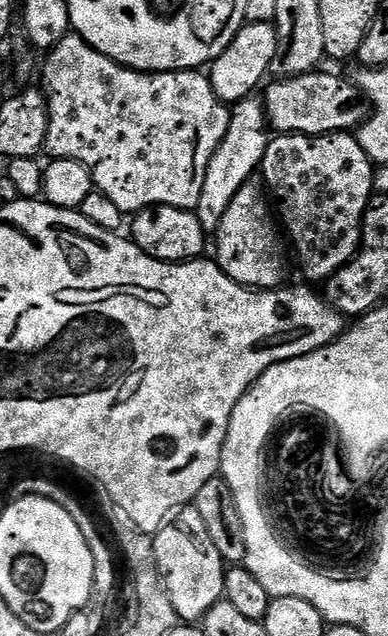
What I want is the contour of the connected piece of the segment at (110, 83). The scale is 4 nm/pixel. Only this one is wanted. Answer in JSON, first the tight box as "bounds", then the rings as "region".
{"bounds":[40,33,231,213],"region":[[[76,33],[68,34],[60,45],[56,45],[45,56],[46,68],[41,68],[40,79],[44,84],[48,109],[50,110],[50,120],[48,121],[48,133],[46,134],[45,154],[50,159],[71,159],[80,161],[90,170],[90,176],[94,178],[94,186],[97,190],[108,197],[108,201],[113,201],[123,213],[137,213],[145,211],[148,207],[179,207],[185,211],[194,211],[200,201],[200,193],[204,193],[204,177],[208,173],[208,165],[216,153],[216,149],[224,141],[228,133],[230,124],[231,108],[216,97],[216,93],[210,84],[209,74],[201,70],[193,71],[155,71],[147,73],[144,71],[134,71],[130,67],[124,67],[121,63],[112,61],[104,53],[92,49]]]}

